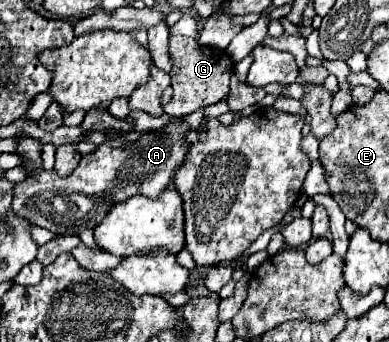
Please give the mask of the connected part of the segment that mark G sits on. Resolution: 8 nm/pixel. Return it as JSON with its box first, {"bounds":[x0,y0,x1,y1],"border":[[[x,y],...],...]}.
{"bounds":[164,36,234,116],"border":[[[170,36],[170,54],[174,58],[174,68],[170,74],[174,94],[172,100],[164,106],[168,116],[188,116],[202,106],[220,102],[224,94],[228,94],[234,62],[224,50],[204,46],[198,40],[188,40],[186,36]]]}

